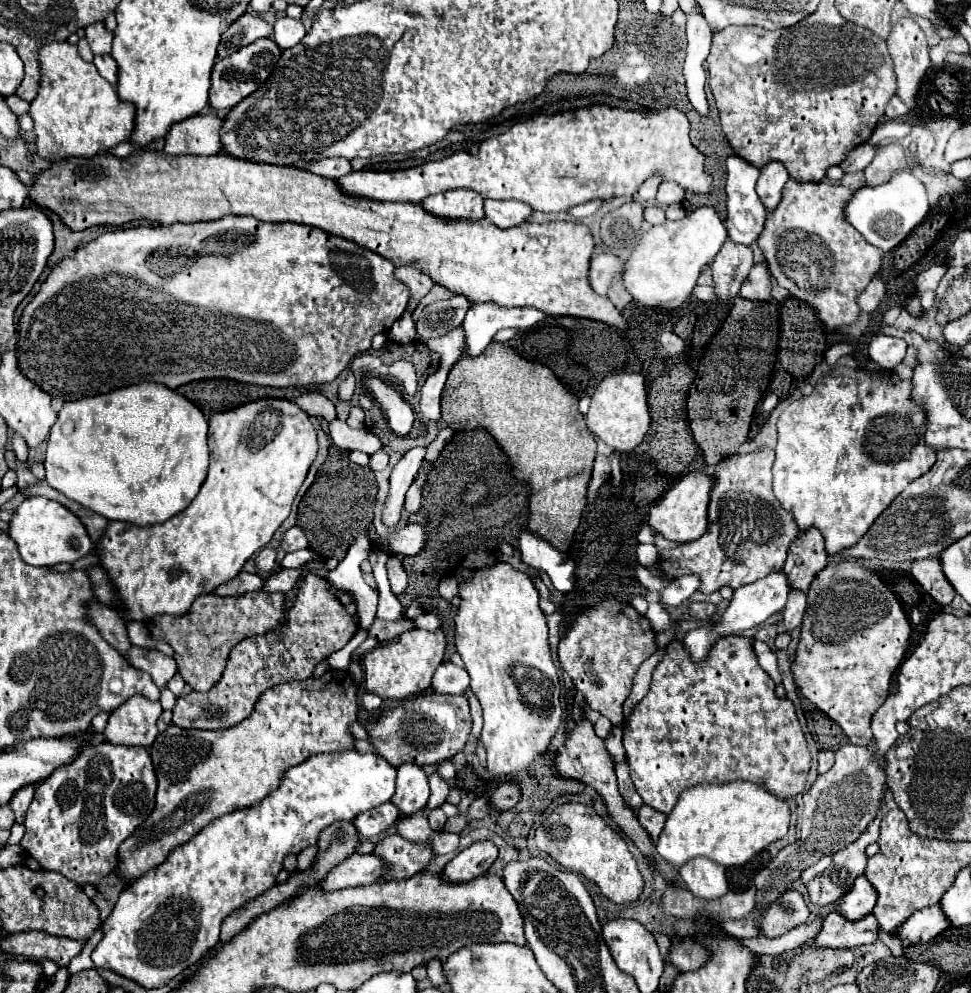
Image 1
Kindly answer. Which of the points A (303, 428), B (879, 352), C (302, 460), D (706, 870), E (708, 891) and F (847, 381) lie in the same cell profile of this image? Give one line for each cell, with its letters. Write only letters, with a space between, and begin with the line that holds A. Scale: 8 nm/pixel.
A C
B
D E
F

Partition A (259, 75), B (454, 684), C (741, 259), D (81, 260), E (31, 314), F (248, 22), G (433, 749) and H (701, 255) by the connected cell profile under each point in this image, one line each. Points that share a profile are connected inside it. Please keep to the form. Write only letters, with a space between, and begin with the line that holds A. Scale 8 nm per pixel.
A
B
C
D E
F
G
H

